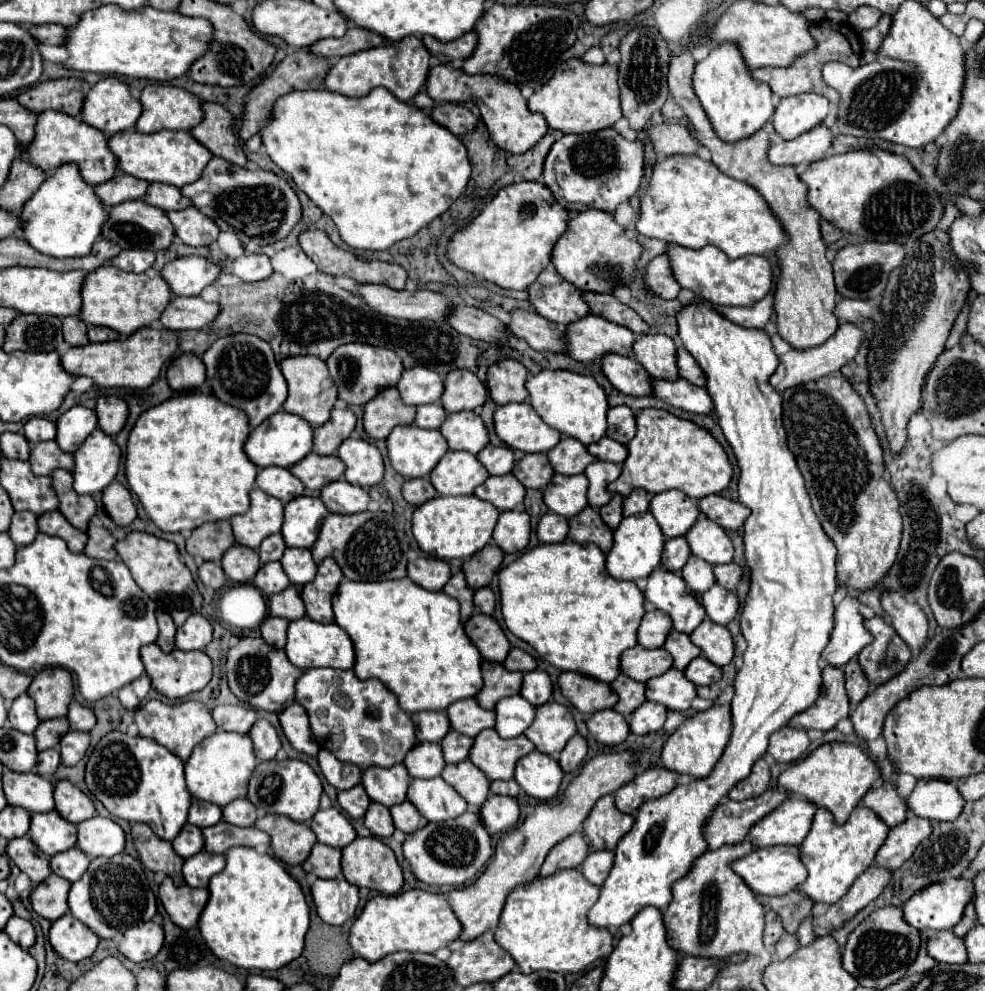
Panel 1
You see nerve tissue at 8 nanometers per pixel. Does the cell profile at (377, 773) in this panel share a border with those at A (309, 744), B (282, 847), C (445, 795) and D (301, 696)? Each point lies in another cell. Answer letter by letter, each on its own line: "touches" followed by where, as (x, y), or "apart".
A: apart
B: apart
C: touches (407, 788)
D: touches (390, 766)

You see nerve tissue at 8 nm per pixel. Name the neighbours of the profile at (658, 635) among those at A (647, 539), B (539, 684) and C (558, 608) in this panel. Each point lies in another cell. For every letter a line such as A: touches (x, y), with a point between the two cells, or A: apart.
A: apart
B: apart
C: touches (638, 627)

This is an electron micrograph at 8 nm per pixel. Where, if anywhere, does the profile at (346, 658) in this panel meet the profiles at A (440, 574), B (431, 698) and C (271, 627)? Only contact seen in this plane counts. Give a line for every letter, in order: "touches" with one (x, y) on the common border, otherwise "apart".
A: apart
B: touches (350, 640)
C: touches (286, 635)

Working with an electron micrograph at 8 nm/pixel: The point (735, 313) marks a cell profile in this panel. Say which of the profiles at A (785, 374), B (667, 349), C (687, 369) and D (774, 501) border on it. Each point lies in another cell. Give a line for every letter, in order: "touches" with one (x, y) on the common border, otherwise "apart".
A: apart
B: apart
C: apart
D: touches (732, 321)

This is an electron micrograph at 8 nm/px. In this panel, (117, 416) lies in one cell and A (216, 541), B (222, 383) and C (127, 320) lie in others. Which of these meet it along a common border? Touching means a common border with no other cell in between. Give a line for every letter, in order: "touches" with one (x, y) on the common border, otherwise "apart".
A: apart
B: apart
C: apart

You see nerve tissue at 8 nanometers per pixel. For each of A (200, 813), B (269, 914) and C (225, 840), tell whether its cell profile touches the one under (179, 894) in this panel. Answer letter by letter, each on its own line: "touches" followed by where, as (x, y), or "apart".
A: apart
B: touches (204, 907)
C: apart

